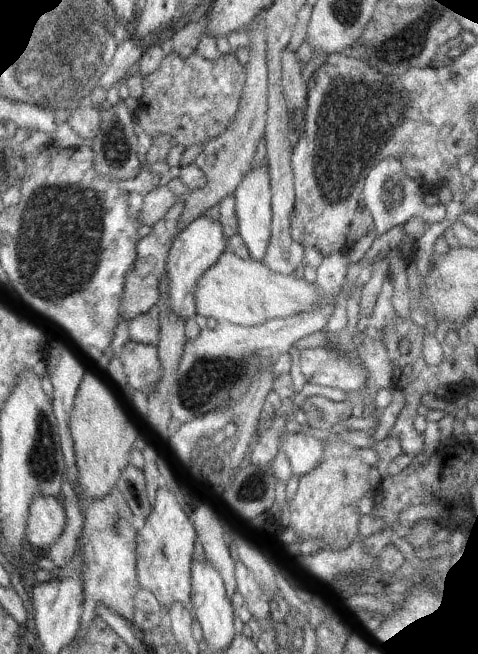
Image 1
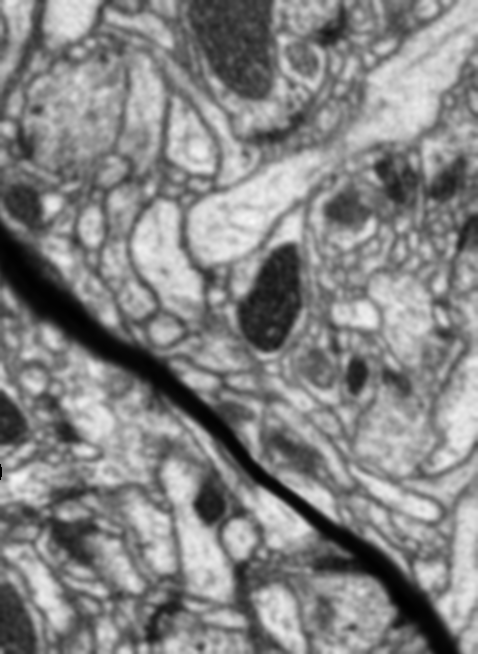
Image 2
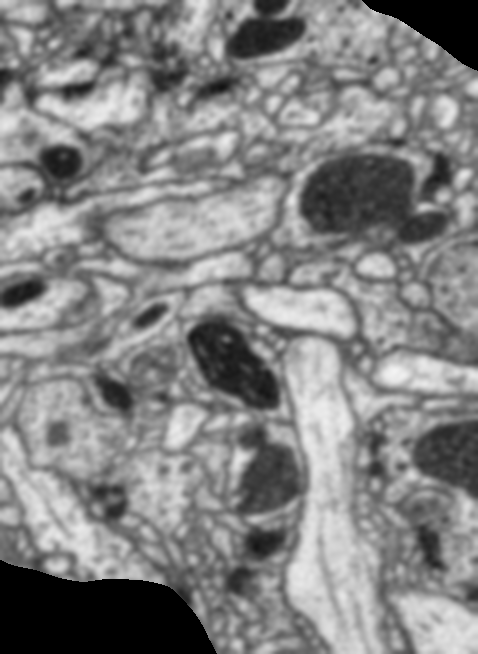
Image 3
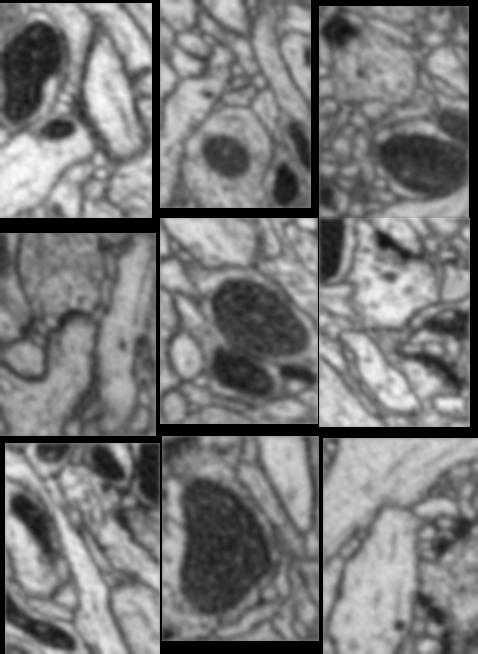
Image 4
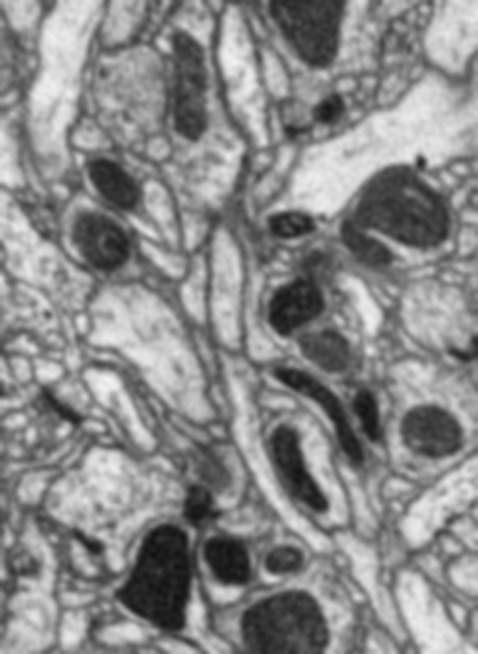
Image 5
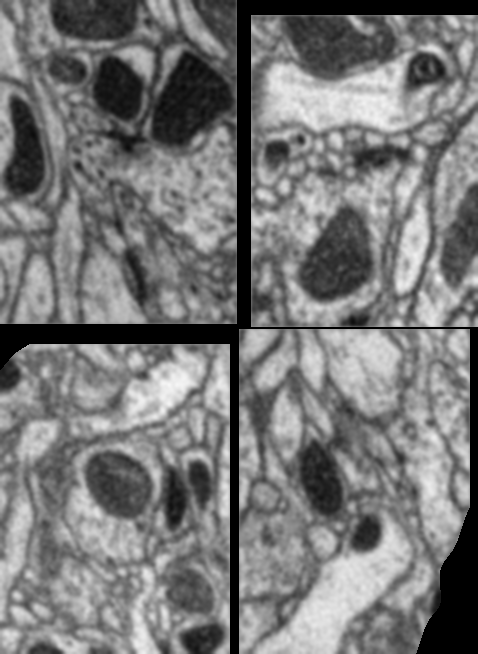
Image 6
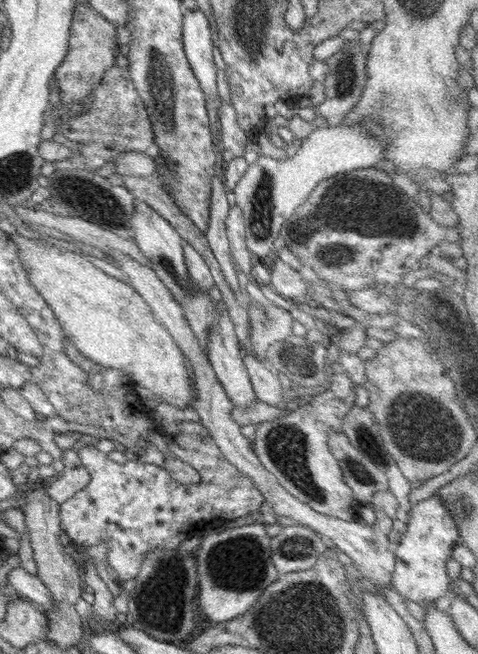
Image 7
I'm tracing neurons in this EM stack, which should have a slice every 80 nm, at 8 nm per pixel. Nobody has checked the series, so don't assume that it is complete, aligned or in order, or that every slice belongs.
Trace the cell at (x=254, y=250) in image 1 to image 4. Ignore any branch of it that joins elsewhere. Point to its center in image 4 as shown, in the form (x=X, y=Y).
(x=286, y=456)

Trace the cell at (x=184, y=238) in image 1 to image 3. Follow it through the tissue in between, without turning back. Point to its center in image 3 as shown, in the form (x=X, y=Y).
(x=328, y=310)

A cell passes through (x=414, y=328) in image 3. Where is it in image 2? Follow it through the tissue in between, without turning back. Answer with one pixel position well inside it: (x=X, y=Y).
(x=124, y=202)

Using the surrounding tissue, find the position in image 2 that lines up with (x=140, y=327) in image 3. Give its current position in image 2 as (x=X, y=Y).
(x=293, y=396)

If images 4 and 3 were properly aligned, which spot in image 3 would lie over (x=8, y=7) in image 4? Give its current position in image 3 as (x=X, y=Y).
(x=163, y=355)

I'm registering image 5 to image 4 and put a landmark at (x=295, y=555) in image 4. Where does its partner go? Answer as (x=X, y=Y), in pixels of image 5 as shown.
(x=231, y=2)

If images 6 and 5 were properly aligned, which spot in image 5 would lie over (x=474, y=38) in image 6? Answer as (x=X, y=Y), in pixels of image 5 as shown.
(x=263, y=264)

